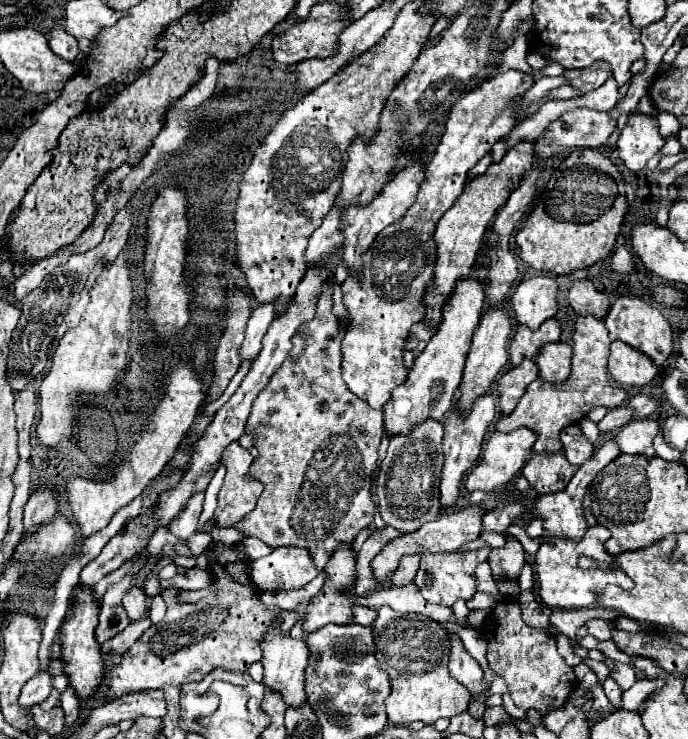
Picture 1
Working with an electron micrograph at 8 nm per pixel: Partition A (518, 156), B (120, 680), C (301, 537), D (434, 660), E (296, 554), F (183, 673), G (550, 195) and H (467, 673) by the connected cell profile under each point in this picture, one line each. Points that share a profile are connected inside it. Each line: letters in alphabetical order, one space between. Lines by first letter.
A
B F
C
D
E
G
H

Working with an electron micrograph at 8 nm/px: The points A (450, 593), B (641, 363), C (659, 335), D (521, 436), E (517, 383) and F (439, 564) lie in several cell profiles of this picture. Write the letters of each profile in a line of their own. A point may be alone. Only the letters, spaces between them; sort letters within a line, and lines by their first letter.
A F
B
C
D
E

